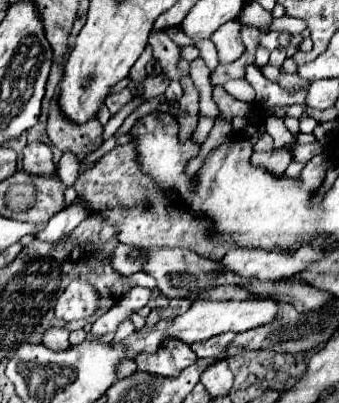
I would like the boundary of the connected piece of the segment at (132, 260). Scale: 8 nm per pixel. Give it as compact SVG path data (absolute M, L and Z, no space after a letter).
M118 245L116 253L112 253L112 267L118 271L118 273L124 273L124 275L134 275L142 269L144 265L144 257L134 251L132 247L128 245Z

